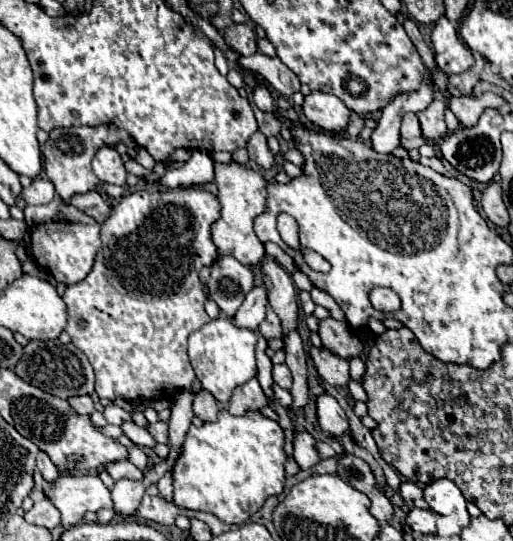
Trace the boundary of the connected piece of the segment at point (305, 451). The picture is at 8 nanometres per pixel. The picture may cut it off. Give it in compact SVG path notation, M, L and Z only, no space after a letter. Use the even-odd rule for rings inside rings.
M296 431L296 439L294 439L294 459L296 463L300 465L300 469L308 469L308 467L314 467L320 457L318 453L314 451L314 437L310 433L298 433Z

